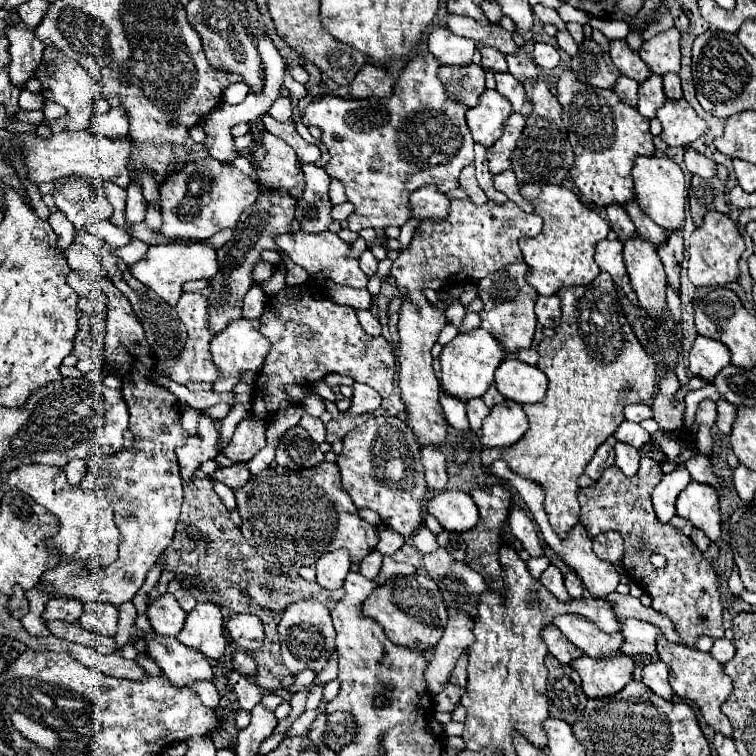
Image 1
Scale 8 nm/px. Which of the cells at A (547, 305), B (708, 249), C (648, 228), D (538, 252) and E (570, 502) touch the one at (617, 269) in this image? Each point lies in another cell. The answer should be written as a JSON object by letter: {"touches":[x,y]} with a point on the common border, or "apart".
{"A":"apart","B":"apart","C":"apart","D":{"touches":[595,252]},"E":{"touches":[611,277]}}

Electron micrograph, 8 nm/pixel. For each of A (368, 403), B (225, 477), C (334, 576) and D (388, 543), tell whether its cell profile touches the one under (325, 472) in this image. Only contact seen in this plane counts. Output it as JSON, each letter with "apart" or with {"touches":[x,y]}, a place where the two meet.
{"A":"apart","B":{"touches":[243,484]},"C":{"touches":[335,550]},"D":{"touches":[378,537]}}

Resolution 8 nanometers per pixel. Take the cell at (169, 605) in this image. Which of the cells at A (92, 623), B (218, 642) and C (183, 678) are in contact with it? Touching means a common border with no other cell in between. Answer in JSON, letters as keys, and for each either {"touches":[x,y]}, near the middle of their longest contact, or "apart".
{"A":"apart","B":{"touches":[183,625]},"C":{"touches":[163,634]}}

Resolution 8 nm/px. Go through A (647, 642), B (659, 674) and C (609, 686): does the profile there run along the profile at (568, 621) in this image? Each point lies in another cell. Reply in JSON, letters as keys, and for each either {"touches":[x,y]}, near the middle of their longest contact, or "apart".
{"A":{"touches":[622,640]},"B":"apart","C":{"touches":[602,657]}}

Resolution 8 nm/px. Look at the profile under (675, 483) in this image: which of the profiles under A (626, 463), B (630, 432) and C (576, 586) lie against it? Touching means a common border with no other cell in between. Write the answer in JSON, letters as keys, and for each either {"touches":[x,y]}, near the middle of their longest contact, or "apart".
{"A":"apart","B":"apart","C":"apart"}

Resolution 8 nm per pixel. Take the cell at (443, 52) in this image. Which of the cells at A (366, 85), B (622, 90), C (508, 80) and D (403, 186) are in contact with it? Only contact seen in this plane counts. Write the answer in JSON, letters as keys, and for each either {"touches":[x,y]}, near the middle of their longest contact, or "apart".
{"A":"apart","B":"apart","C":"apart","D":{"touches":[434,56]}}

